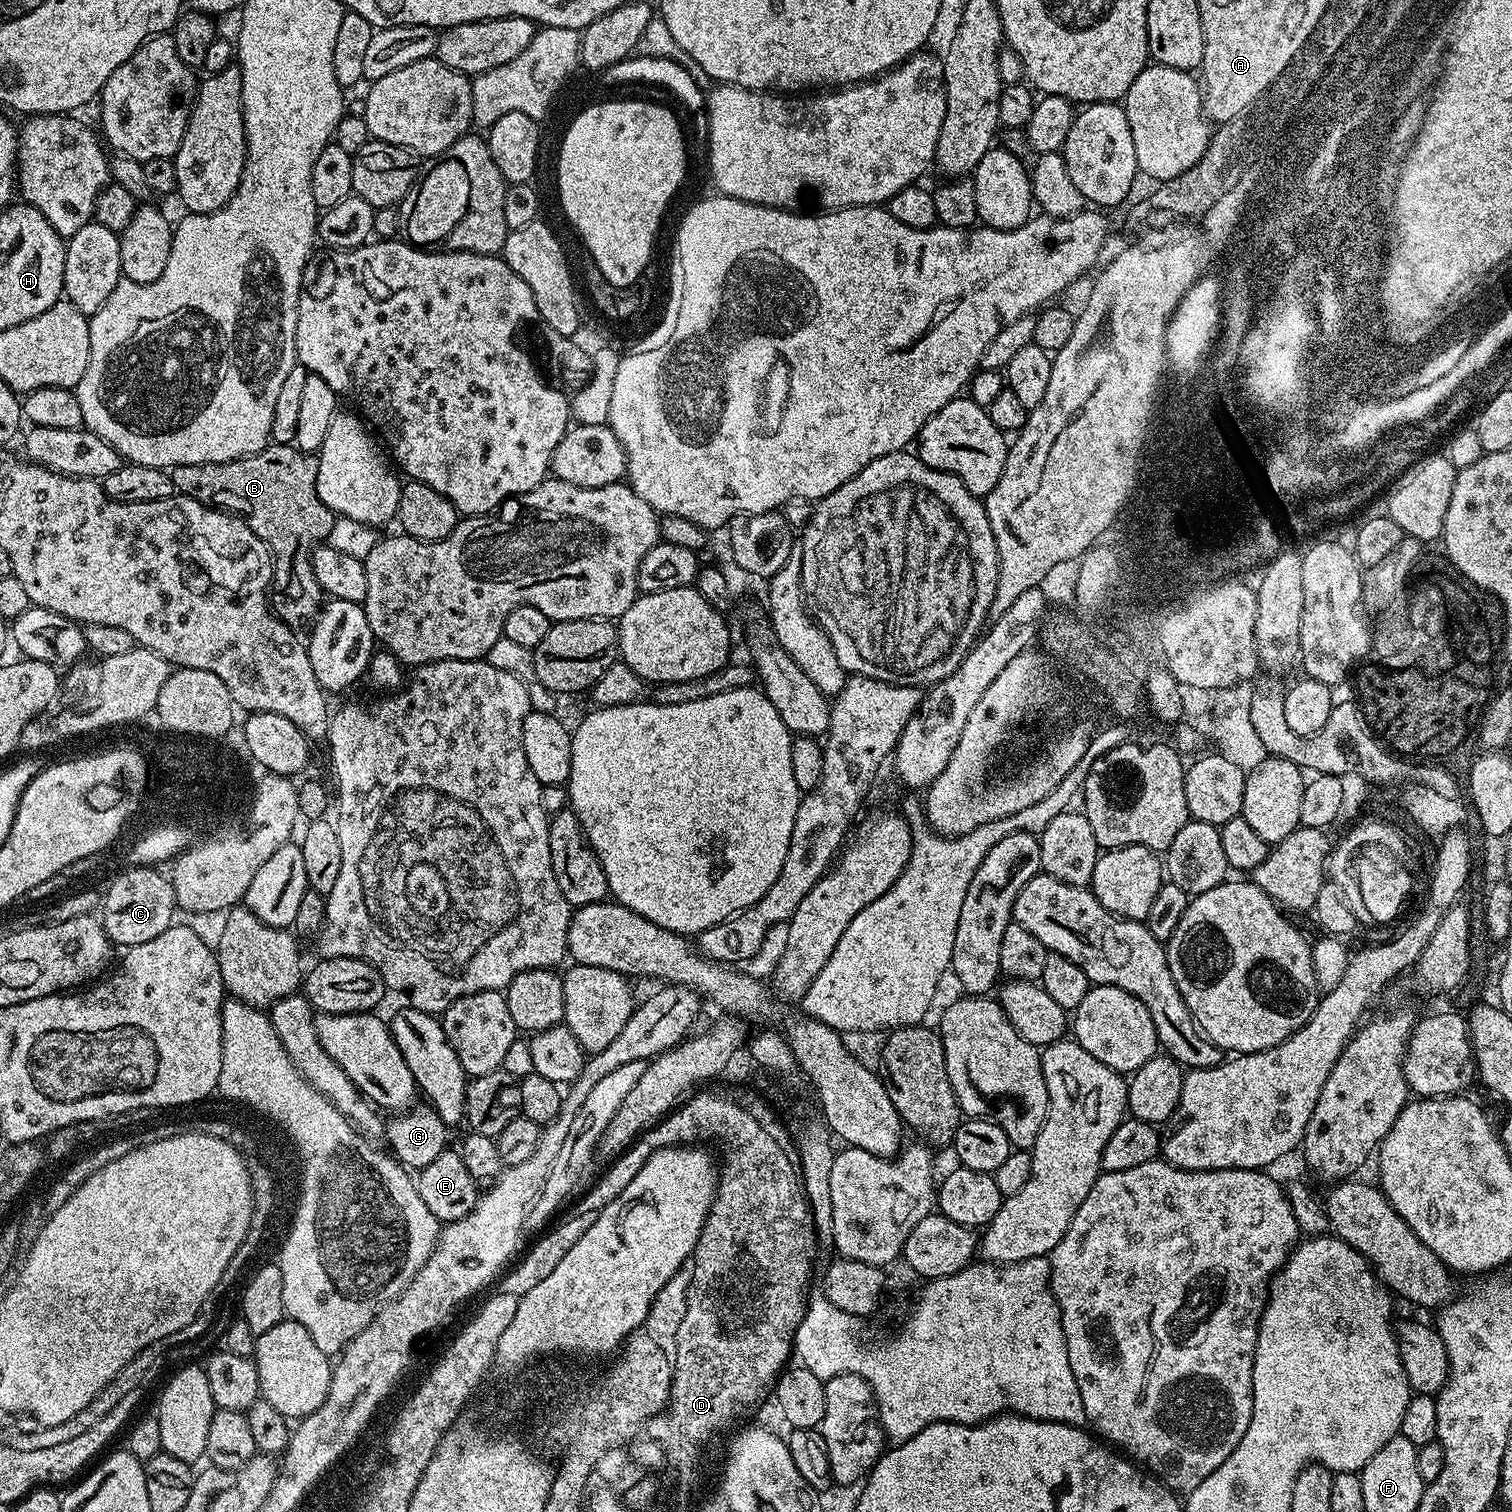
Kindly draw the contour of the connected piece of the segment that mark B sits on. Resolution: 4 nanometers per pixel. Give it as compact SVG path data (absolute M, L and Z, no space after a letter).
M269 443L268 447L262 449L261 452L244 456L240 460L231 460L221 464L187 464L171 469L171 474L179 495L188 496L192 500L227 510L241 517L244 523L250 526L250 530L254 530L254 534L262 538L262 542L272 553L274 561L270 585L270 607L276 617L289 626L304 623L307 625L309 621L315 621L320 615L322 593L318 578L314 574L312 553L314 546L327 541L330 530L336 525L338 519L336 513L331 512L325 506L322 498L318 498L317 457L292 444Z

